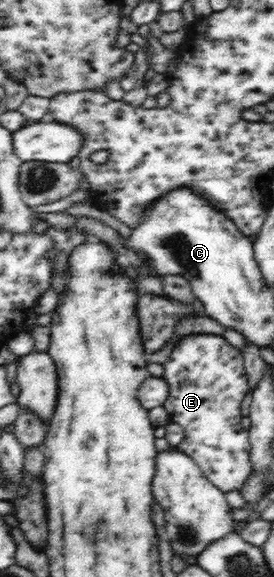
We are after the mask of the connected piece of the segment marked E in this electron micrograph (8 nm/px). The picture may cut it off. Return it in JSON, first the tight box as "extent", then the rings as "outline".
{"extent":[162,334,251,494],"outline":[[[191,334],[176,343],[163,367],[162,377],[169,384],[169,395],[163,403],[163,408],[169,413],[170,422],[181,425],[185,432],[185,439],[176,448],[189,454],[189,457],[197,462],[203,475],[224,494],[228,491],[239,491],[245,479],[251,475],[249,432],[241,425],[244,418],[241,413],[241,401],[251,390],[247,384],[242,352],[222,335]]]}

